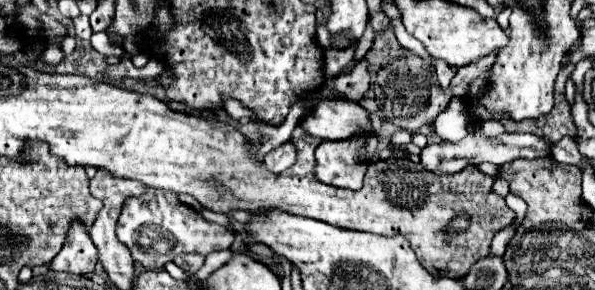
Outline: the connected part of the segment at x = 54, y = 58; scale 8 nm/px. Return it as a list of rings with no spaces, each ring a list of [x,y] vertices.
[[[46,44],[44,46],[44,50],[42,50],[42,56],[40,56],[40,60],[44,62],[44,64],[50,64],[50,66],[56,66],[56,64],[60,64],[62,62],[62,52],[60,52],[60,44]]]

